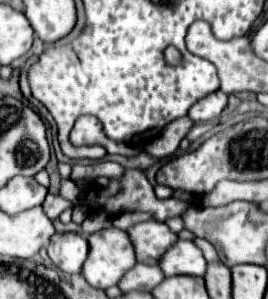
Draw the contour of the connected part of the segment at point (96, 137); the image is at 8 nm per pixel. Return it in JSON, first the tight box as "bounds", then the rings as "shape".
{"bounds":[71,115,127,154],"shape":[[[83,115],[75,121],[71,129],[71,143],[73,145],[103,145],[108,154],[127,154],[126,143],[115,142],[103,133],[103,125],[91,115]]]}

